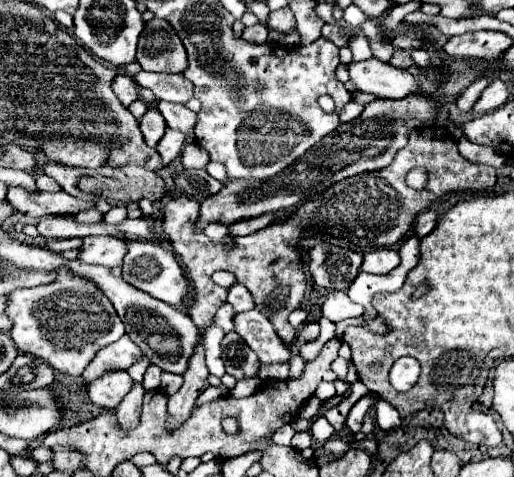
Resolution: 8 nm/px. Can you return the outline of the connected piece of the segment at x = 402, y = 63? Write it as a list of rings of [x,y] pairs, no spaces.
[[[395,50],[395,54],[391,56],[391,64],[397,68],[411,68],[413,60],[411,60],[409,50]]]

